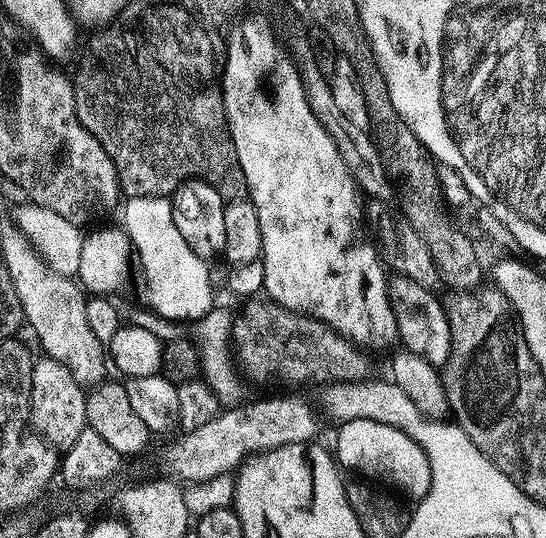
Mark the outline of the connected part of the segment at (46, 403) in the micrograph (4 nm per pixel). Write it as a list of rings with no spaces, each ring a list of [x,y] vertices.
[[[43,355],[34,360],[30,383],[30,423],[35,432],[55,450],[65,450],[80,438],[88,425],[86,422],[86,397],[84,388],[59,360]]]

